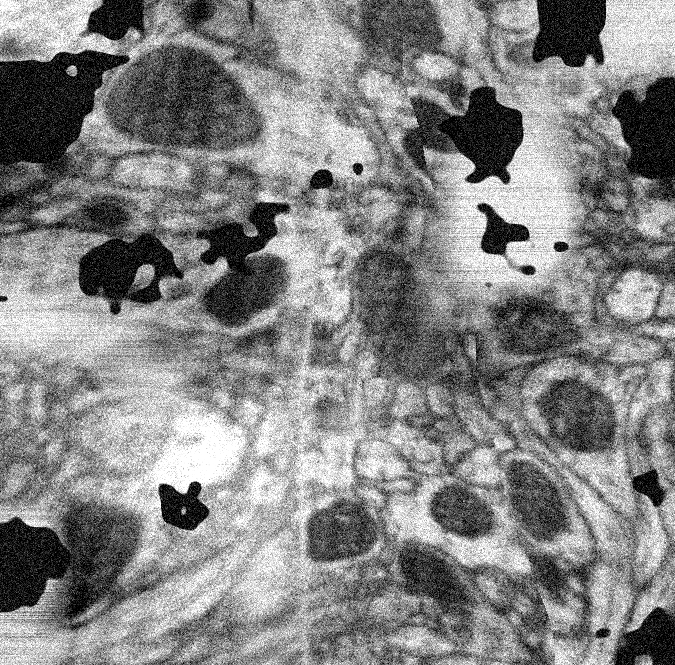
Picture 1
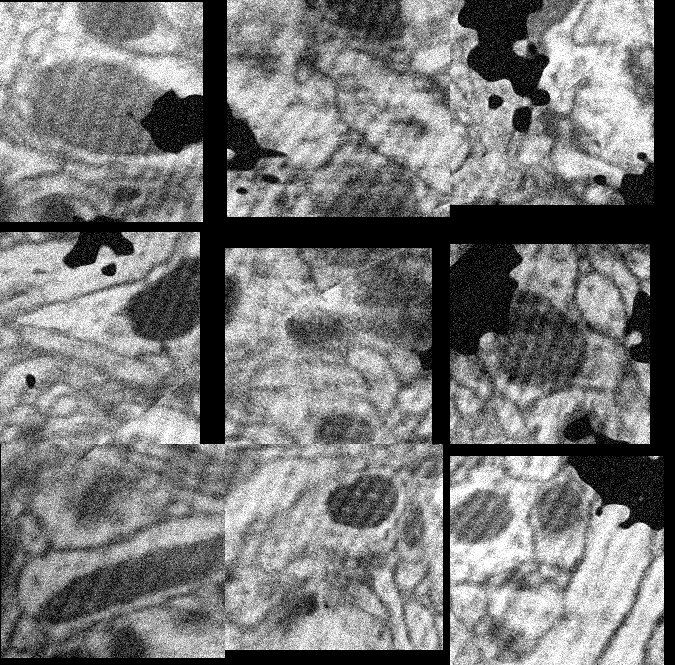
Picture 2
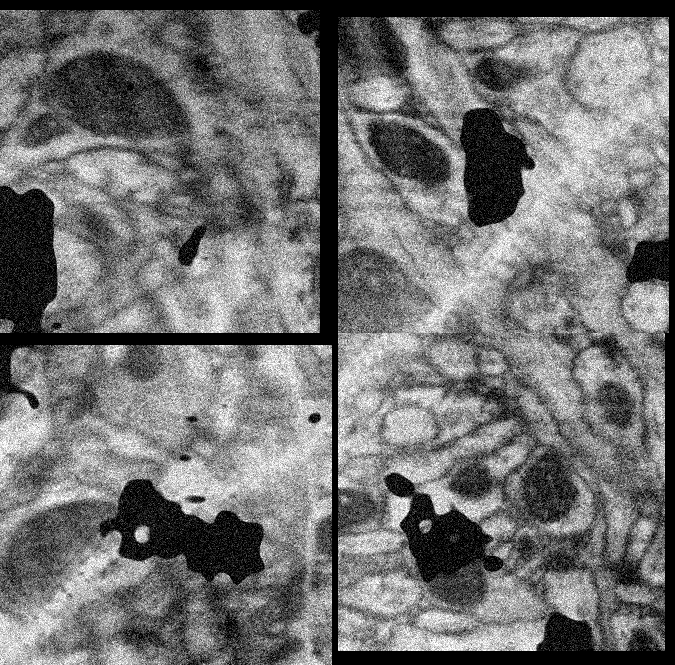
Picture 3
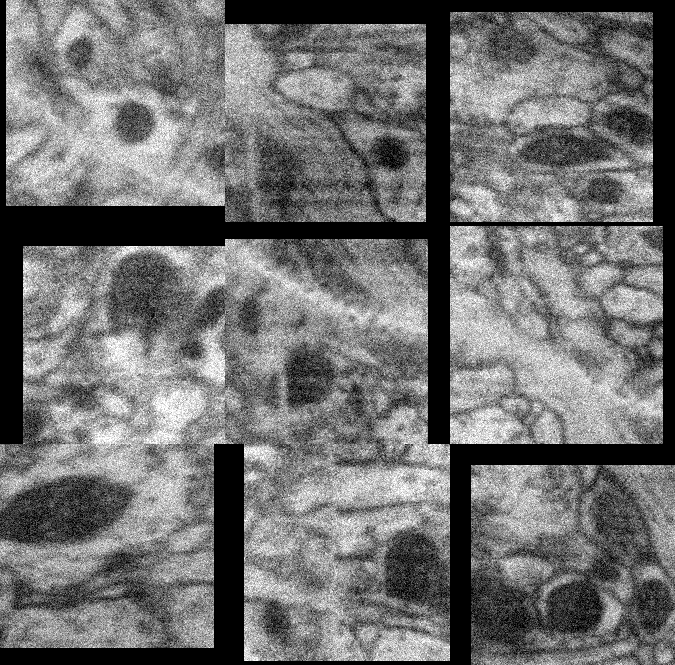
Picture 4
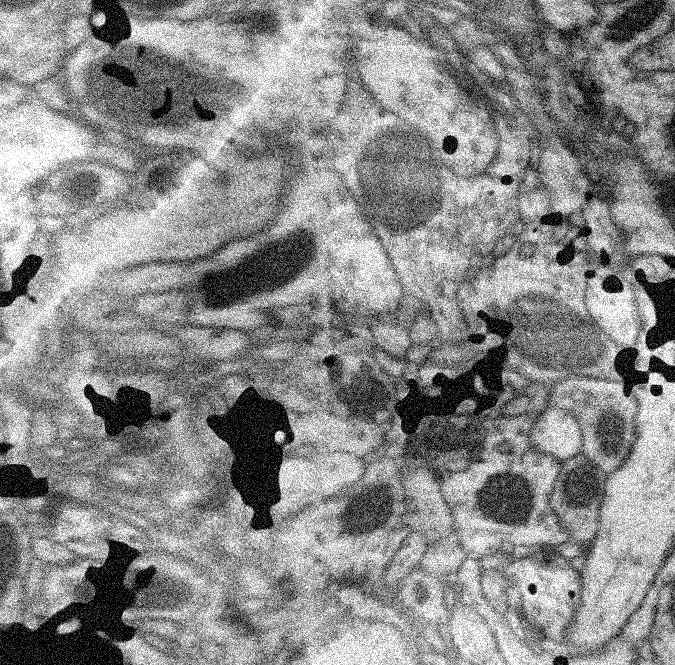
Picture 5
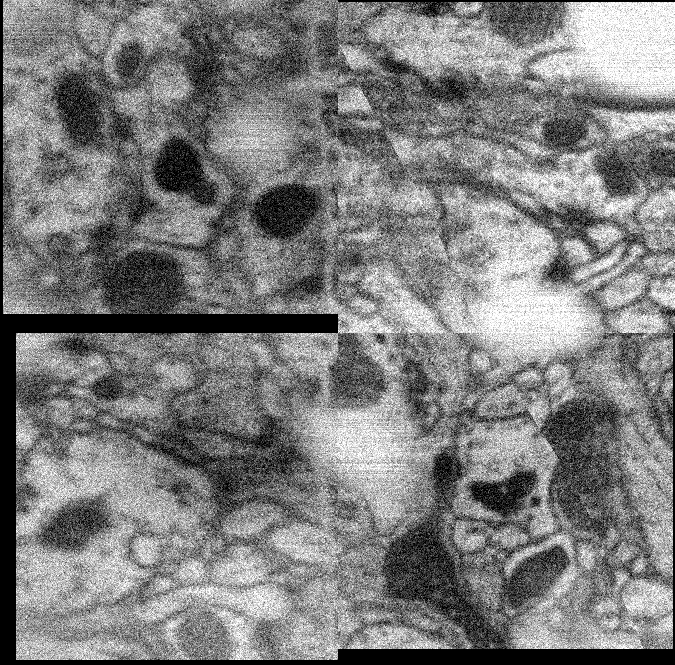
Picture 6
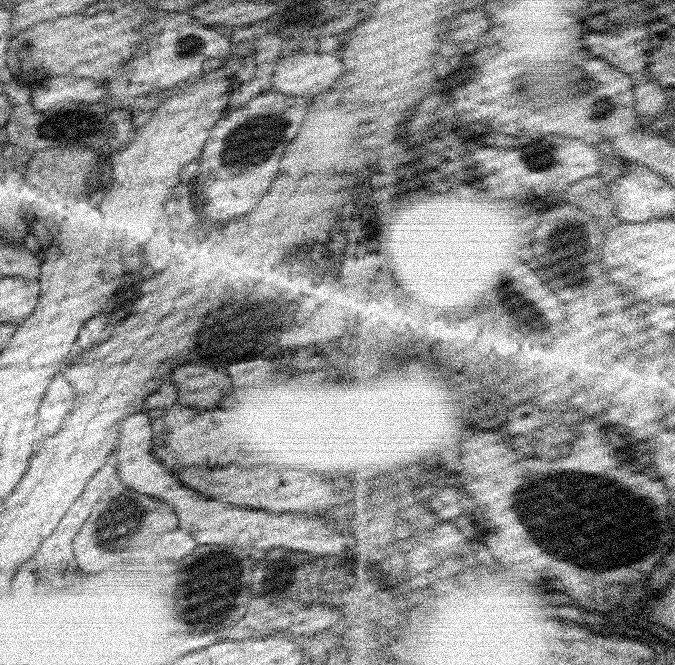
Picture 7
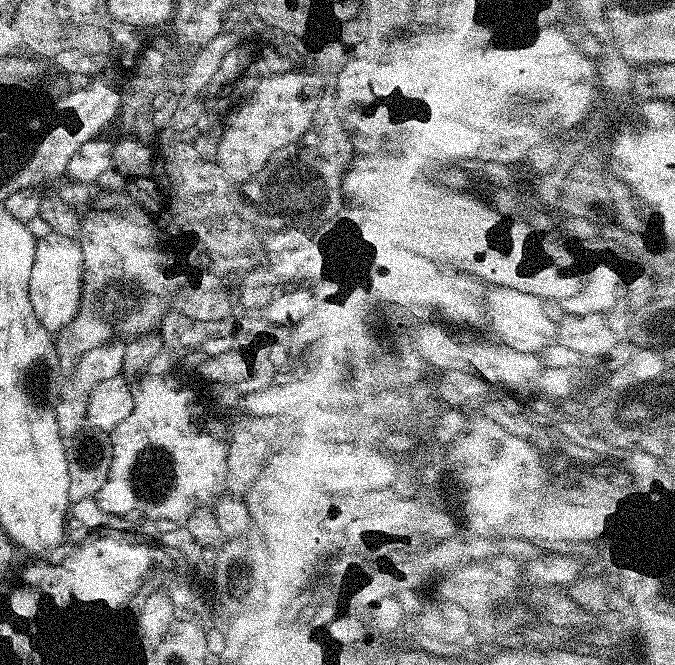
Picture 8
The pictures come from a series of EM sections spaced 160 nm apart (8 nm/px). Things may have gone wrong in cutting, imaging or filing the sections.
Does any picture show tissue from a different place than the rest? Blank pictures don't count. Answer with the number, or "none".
none

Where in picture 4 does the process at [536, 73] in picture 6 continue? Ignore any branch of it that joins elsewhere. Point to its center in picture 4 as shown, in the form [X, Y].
[556, 112]

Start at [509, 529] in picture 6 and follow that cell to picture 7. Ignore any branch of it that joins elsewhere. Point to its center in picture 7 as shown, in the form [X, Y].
[174, 545]

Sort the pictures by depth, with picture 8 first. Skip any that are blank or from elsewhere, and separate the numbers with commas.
8, 5, 2, 1, 3, 7, 4, 6

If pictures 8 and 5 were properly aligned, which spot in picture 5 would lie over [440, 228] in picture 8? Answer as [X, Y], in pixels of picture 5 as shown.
[249, 206]

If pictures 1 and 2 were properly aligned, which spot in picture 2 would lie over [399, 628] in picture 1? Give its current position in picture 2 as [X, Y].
[391, 605]

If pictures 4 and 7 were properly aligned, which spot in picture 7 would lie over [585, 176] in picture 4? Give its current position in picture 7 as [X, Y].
[66, 162]

